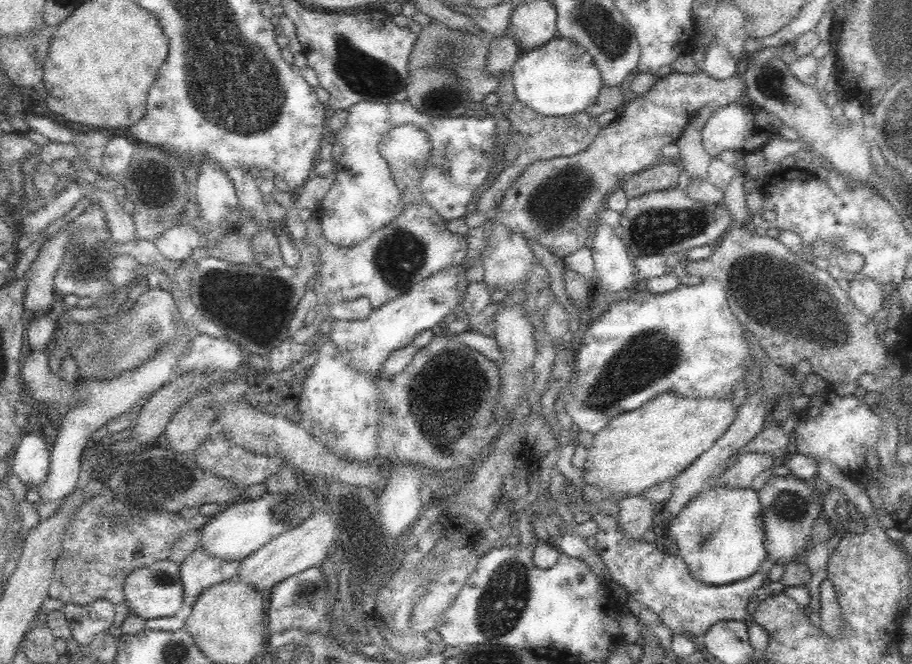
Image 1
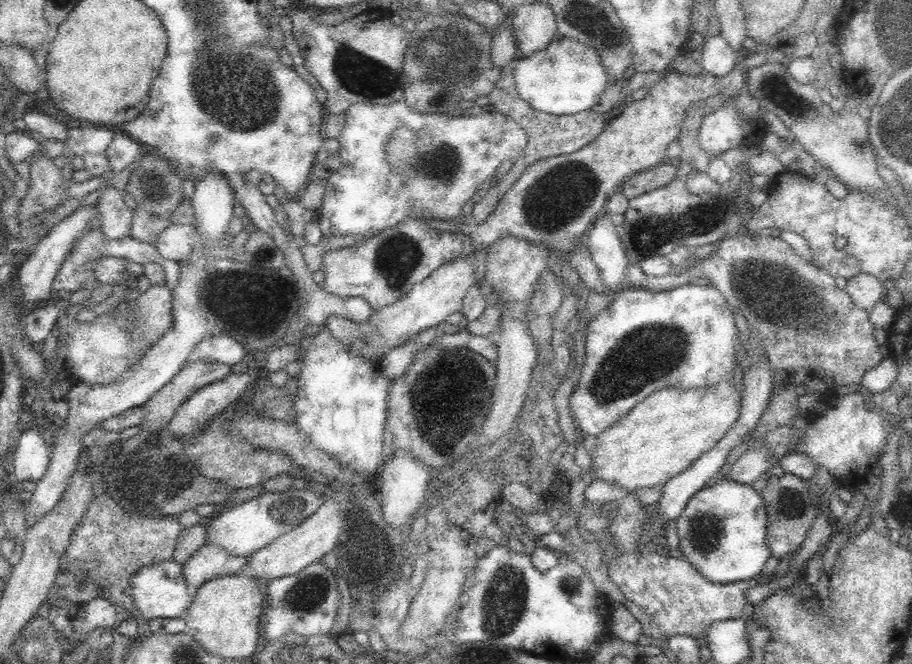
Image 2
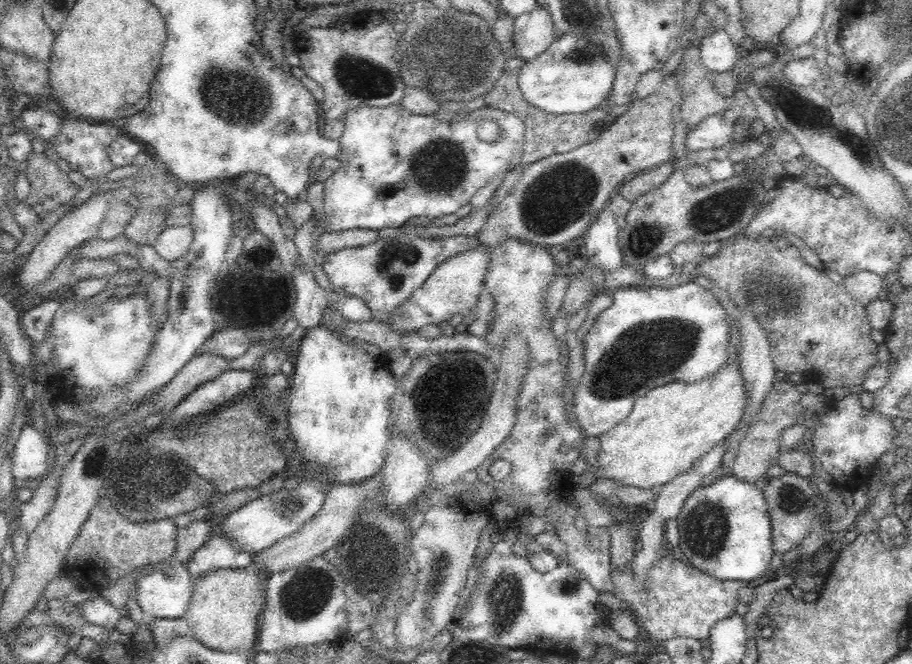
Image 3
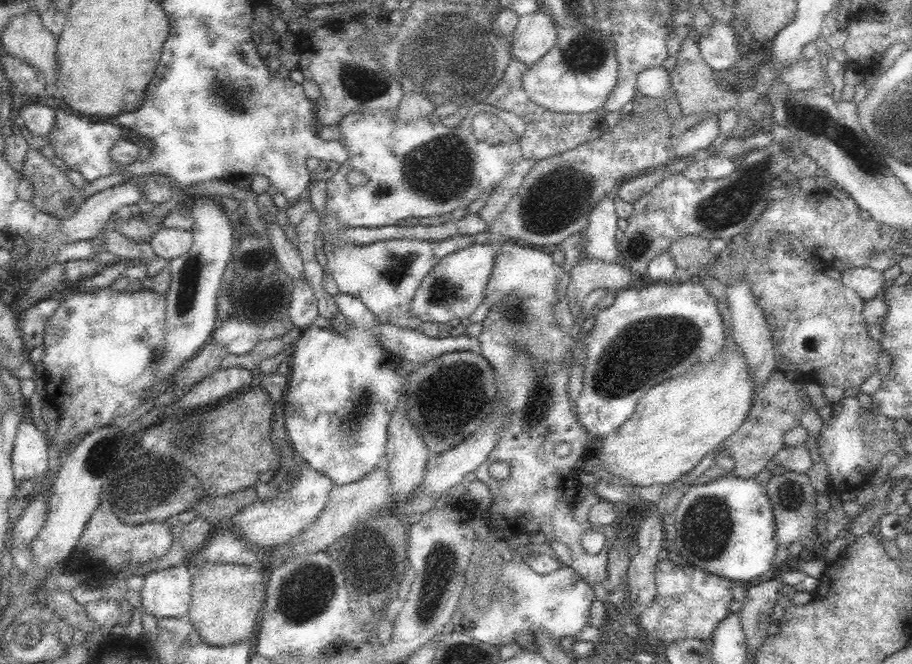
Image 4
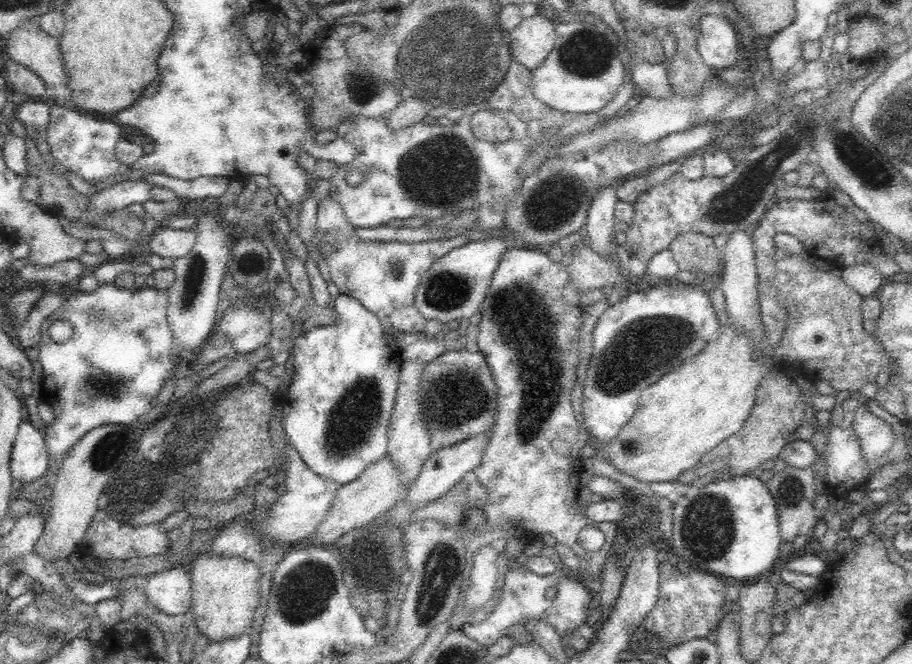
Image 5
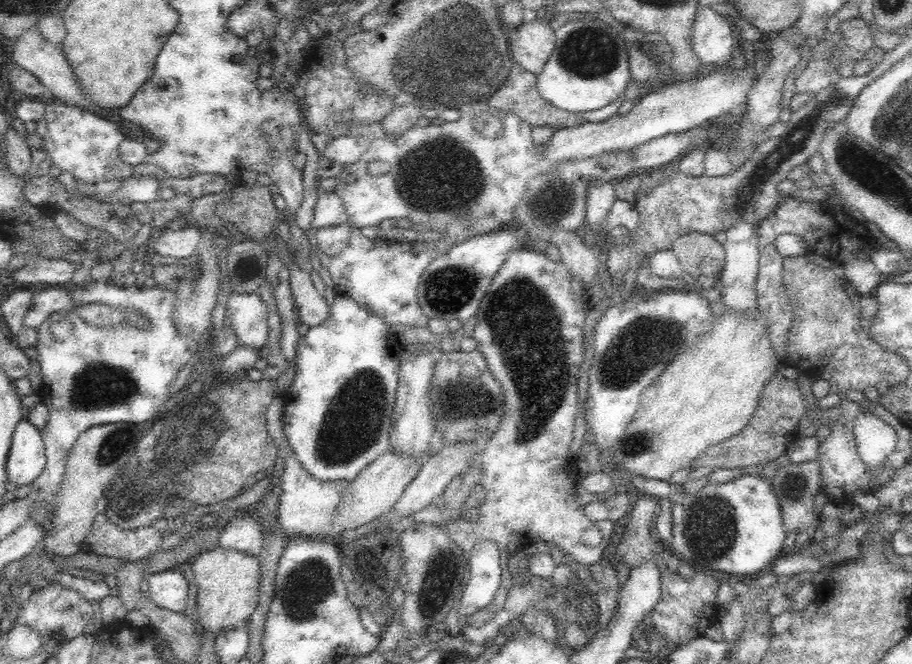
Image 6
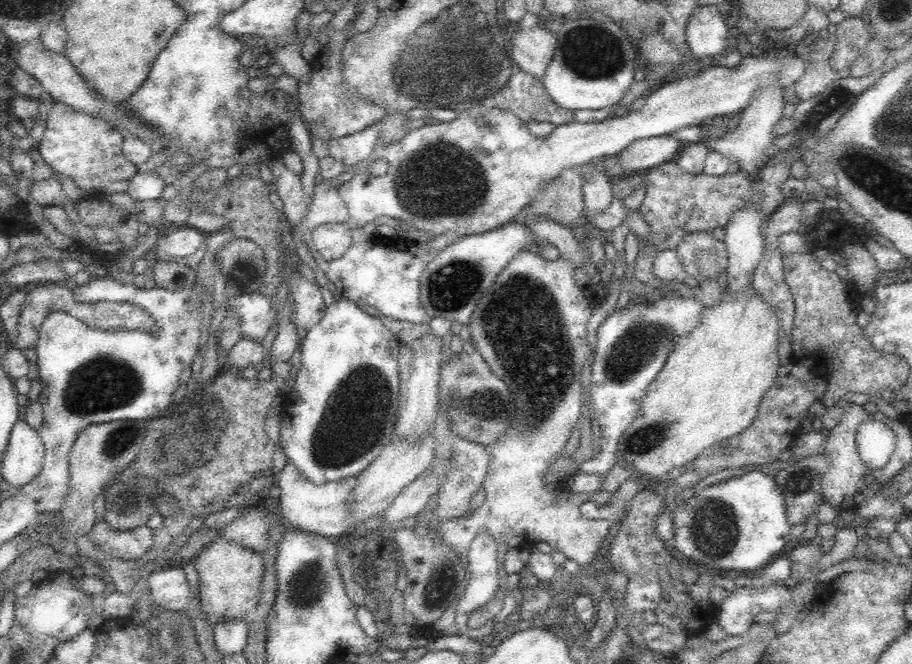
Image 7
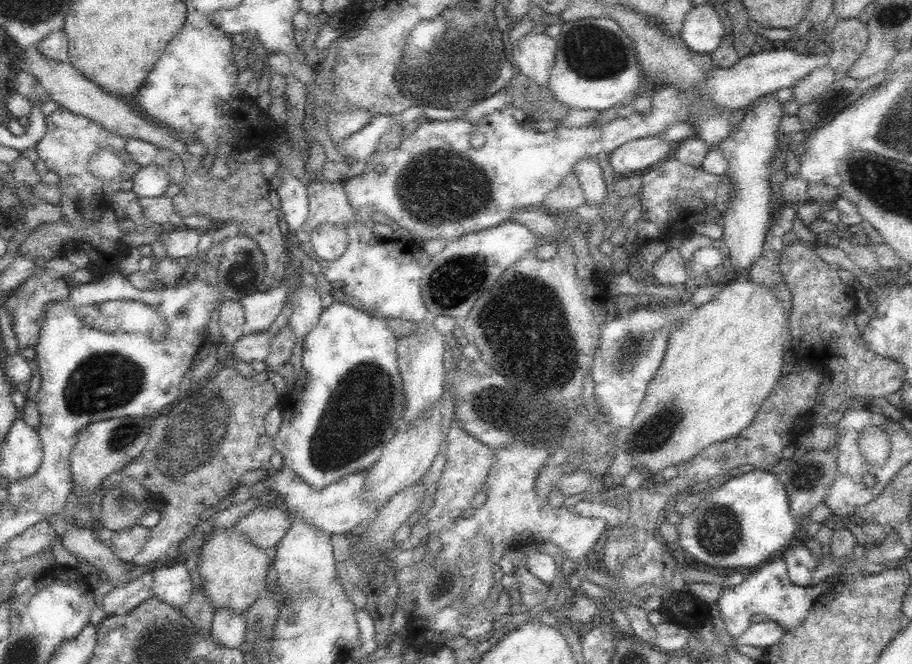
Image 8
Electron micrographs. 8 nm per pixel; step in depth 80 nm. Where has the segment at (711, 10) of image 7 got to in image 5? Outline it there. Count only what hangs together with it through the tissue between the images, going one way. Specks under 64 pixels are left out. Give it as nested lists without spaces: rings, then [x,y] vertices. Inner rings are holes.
[[[704,14],[700,18],[696,48],[707,66],[715,72],[734,67],[738,58],[736,28],[722,15]]]

